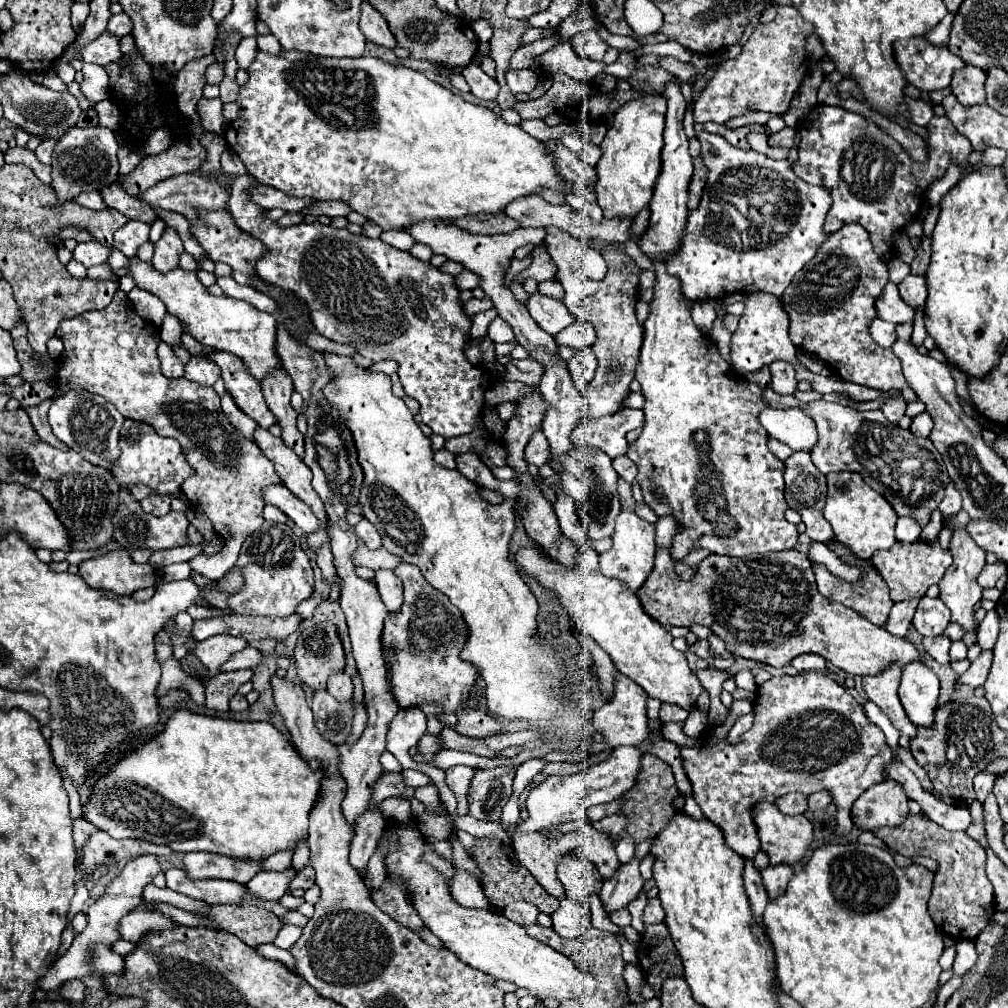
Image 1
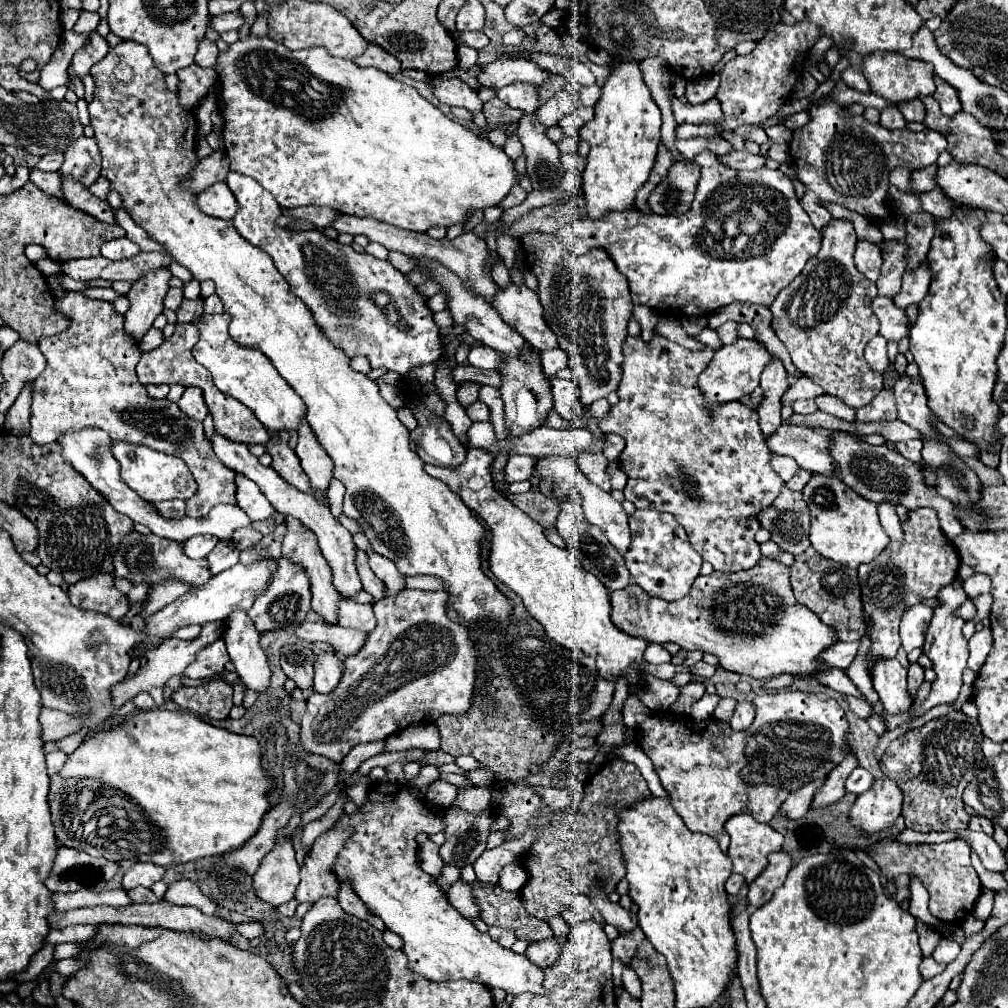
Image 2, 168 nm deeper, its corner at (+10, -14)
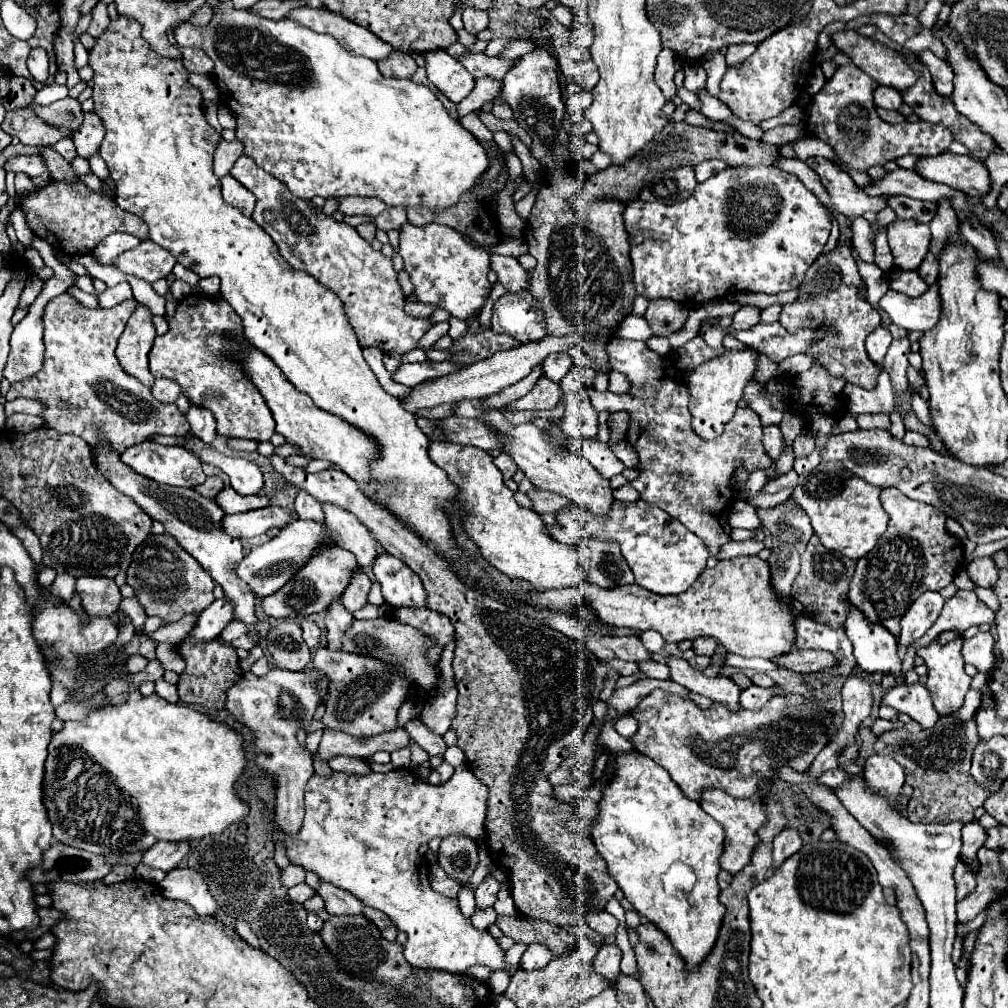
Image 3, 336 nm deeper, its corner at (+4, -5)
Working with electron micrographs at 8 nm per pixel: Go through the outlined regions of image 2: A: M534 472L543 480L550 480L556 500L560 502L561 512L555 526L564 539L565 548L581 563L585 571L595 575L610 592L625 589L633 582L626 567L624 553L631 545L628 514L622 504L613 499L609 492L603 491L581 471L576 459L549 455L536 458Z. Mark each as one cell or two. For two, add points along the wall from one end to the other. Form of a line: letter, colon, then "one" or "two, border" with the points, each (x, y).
A: two, border (560, 502), (576, 495), (580, 499), (583, 516), (594, 524), (605, 538), (623, 554)

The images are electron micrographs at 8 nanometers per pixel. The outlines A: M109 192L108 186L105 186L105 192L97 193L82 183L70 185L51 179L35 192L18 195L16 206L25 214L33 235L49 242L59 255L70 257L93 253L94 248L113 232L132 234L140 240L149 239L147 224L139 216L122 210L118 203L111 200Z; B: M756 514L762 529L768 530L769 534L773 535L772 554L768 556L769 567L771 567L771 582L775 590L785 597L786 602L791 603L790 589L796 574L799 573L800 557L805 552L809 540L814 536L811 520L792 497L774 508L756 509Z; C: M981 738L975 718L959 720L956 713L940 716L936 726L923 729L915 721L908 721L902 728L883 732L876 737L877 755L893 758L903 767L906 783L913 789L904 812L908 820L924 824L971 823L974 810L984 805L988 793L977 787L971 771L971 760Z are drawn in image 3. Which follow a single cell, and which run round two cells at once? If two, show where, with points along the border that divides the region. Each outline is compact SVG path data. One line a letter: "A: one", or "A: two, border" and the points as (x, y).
A: one
B: one
C: one

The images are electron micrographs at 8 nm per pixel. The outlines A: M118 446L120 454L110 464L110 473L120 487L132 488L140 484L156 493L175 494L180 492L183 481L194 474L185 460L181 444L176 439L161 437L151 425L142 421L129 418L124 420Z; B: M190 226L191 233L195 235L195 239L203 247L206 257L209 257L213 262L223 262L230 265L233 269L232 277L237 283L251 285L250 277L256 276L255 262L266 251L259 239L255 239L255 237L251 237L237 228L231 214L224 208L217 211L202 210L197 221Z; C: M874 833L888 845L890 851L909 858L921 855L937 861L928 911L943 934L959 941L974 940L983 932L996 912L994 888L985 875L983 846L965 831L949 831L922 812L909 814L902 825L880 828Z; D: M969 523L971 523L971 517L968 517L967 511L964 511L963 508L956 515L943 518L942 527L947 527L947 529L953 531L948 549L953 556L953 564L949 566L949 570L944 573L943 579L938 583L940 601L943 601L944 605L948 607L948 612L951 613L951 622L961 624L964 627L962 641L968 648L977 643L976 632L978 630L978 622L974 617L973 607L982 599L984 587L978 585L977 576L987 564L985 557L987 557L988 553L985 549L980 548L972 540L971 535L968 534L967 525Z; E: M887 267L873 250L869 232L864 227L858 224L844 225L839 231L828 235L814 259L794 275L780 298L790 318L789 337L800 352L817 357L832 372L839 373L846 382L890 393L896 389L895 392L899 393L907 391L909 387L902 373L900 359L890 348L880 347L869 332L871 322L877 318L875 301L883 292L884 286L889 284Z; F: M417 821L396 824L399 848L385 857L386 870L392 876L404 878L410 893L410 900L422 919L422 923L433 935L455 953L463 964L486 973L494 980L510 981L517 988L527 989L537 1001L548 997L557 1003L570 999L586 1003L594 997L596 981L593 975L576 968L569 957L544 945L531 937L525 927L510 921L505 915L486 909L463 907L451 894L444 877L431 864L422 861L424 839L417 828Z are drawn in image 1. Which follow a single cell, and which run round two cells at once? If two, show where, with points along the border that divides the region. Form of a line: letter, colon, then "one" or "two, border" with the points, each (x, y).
A: one
B: one
C: one
D: one
E: one
F: one

